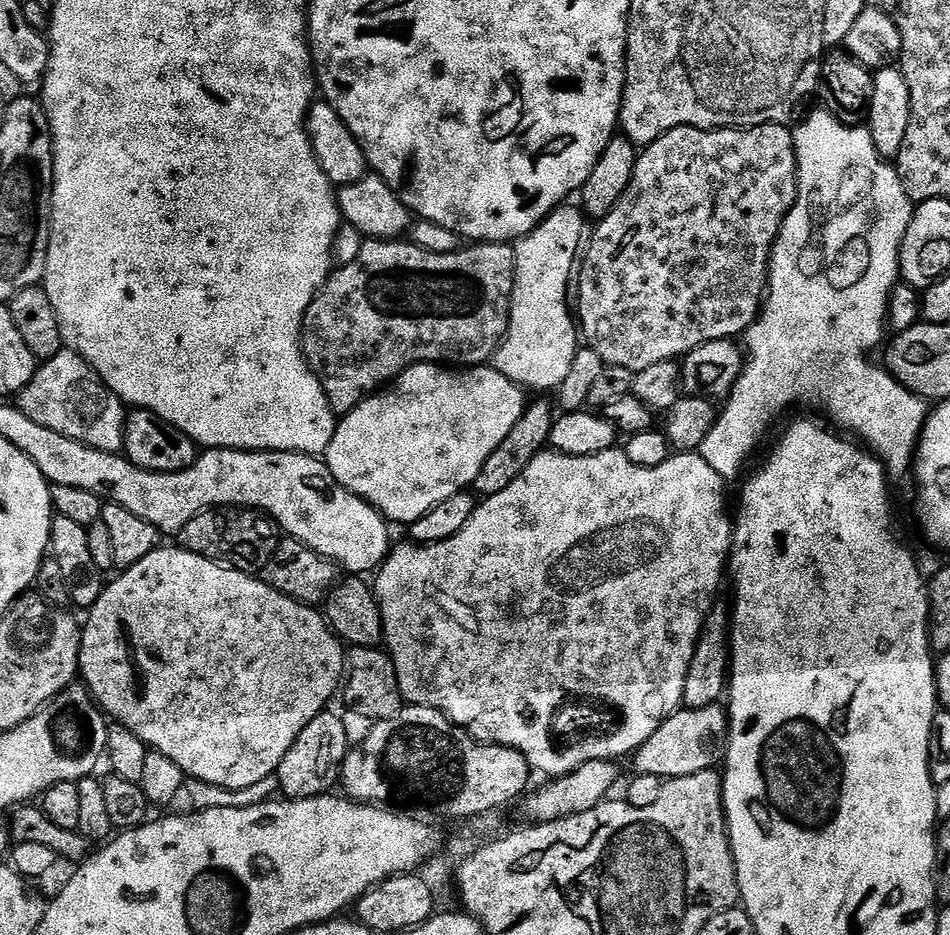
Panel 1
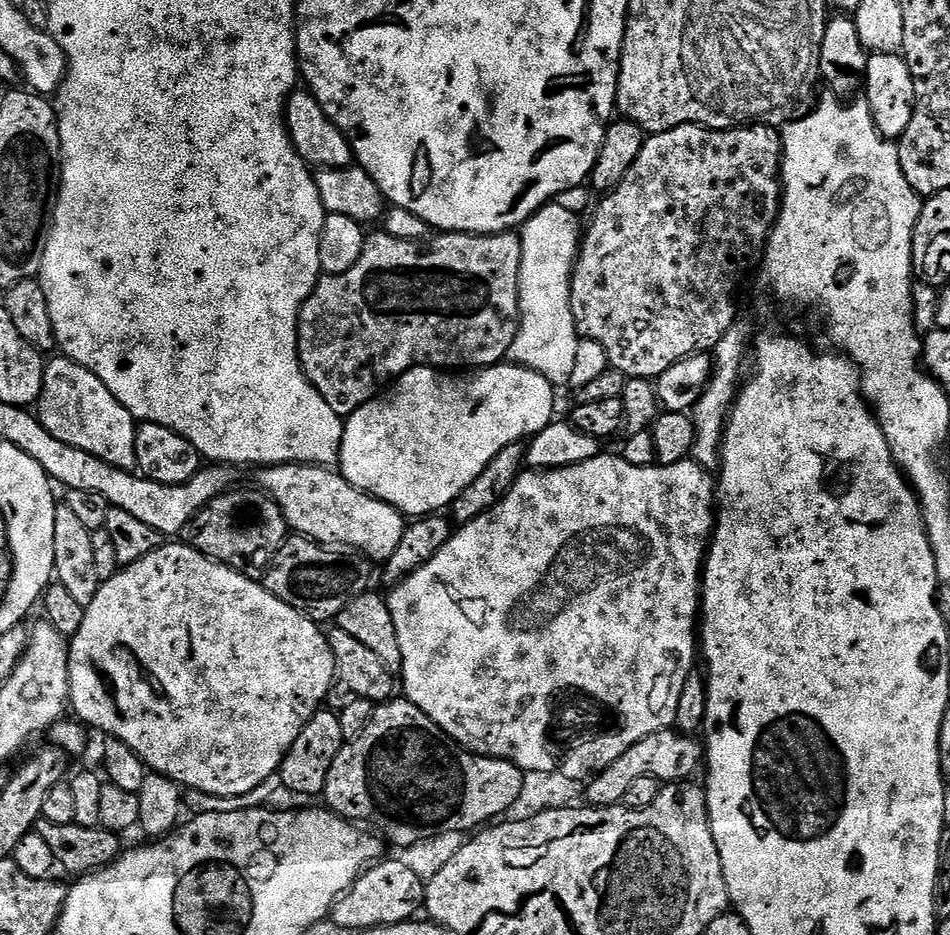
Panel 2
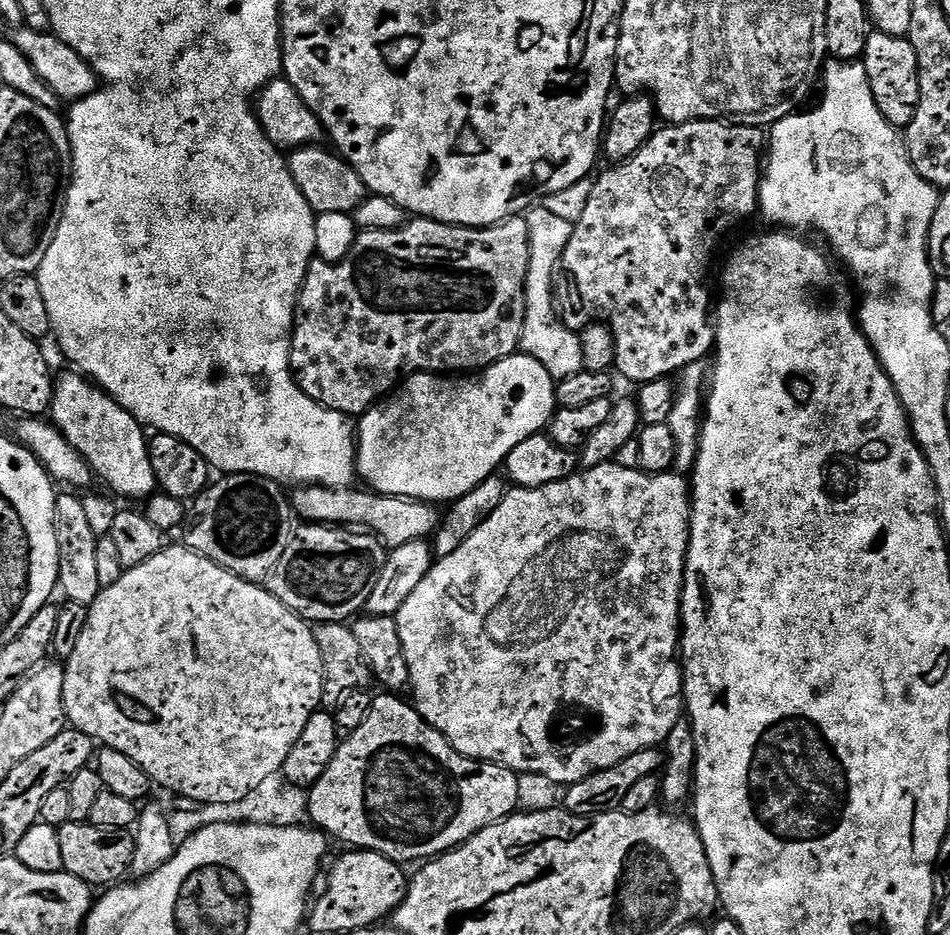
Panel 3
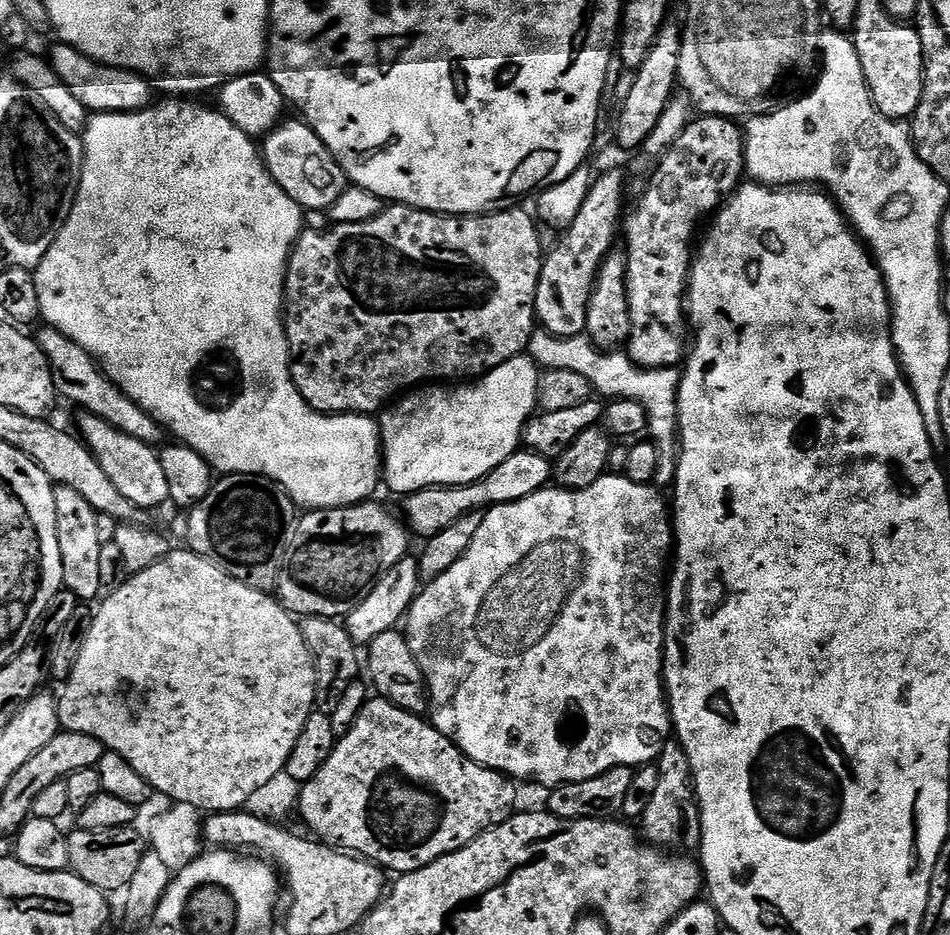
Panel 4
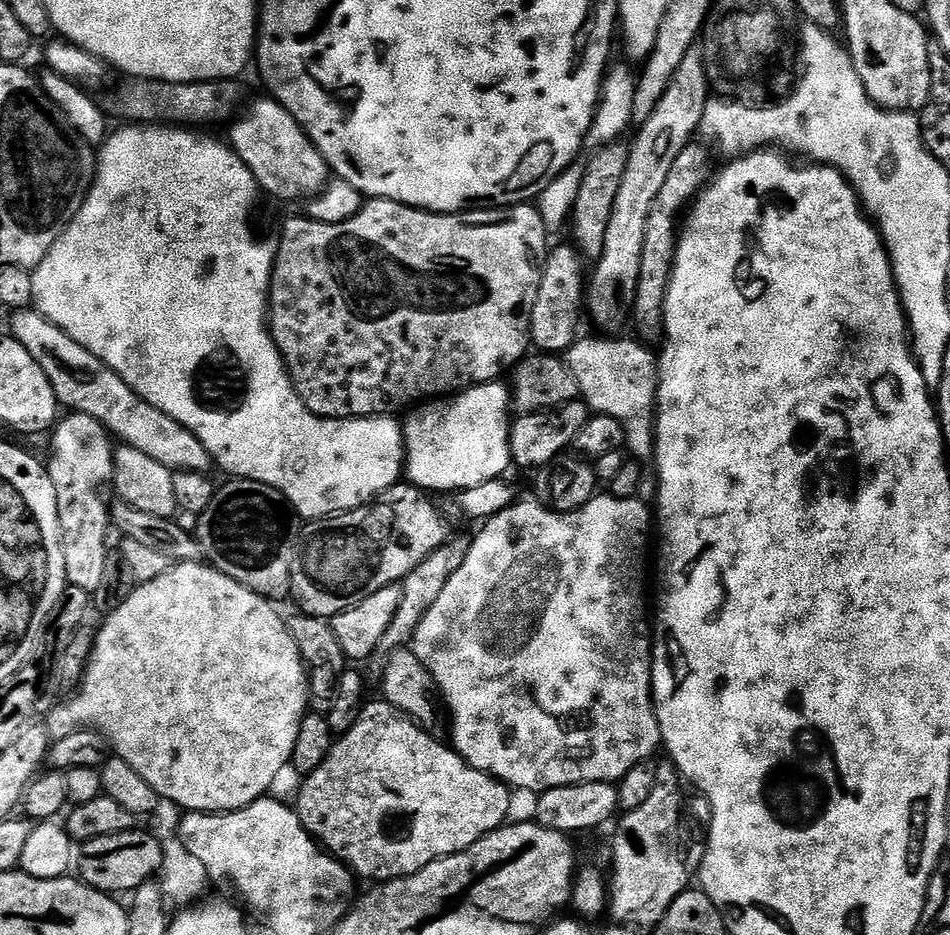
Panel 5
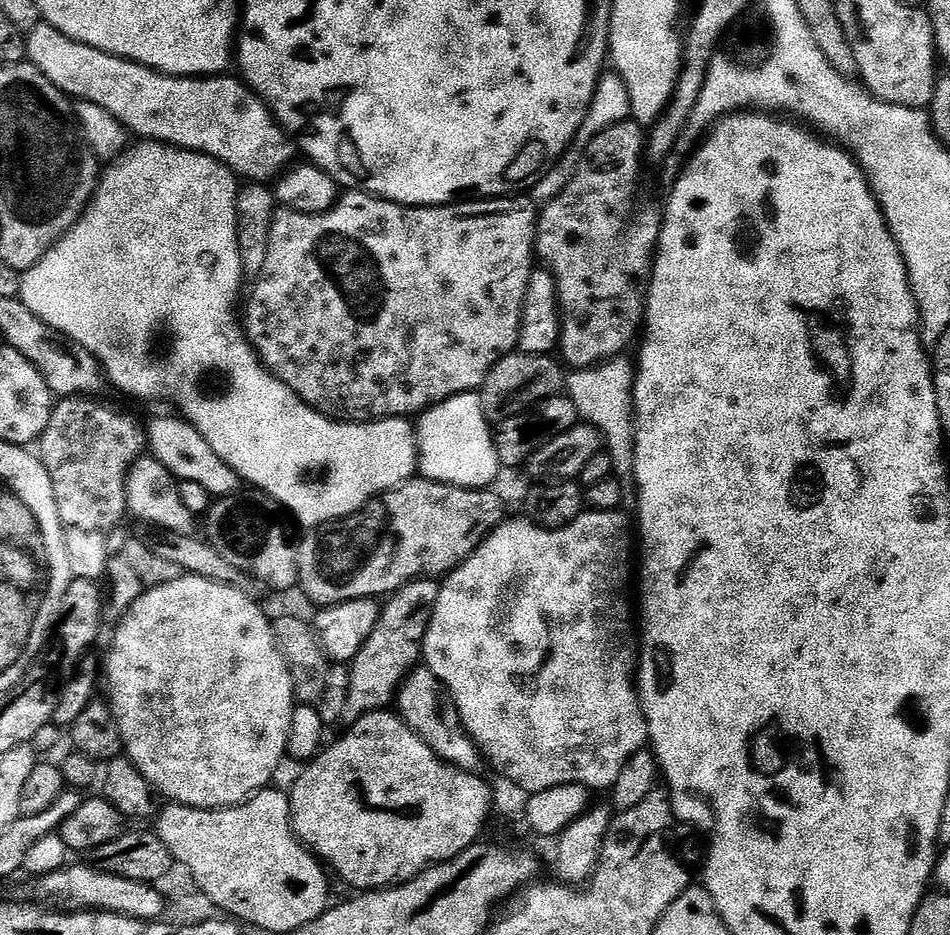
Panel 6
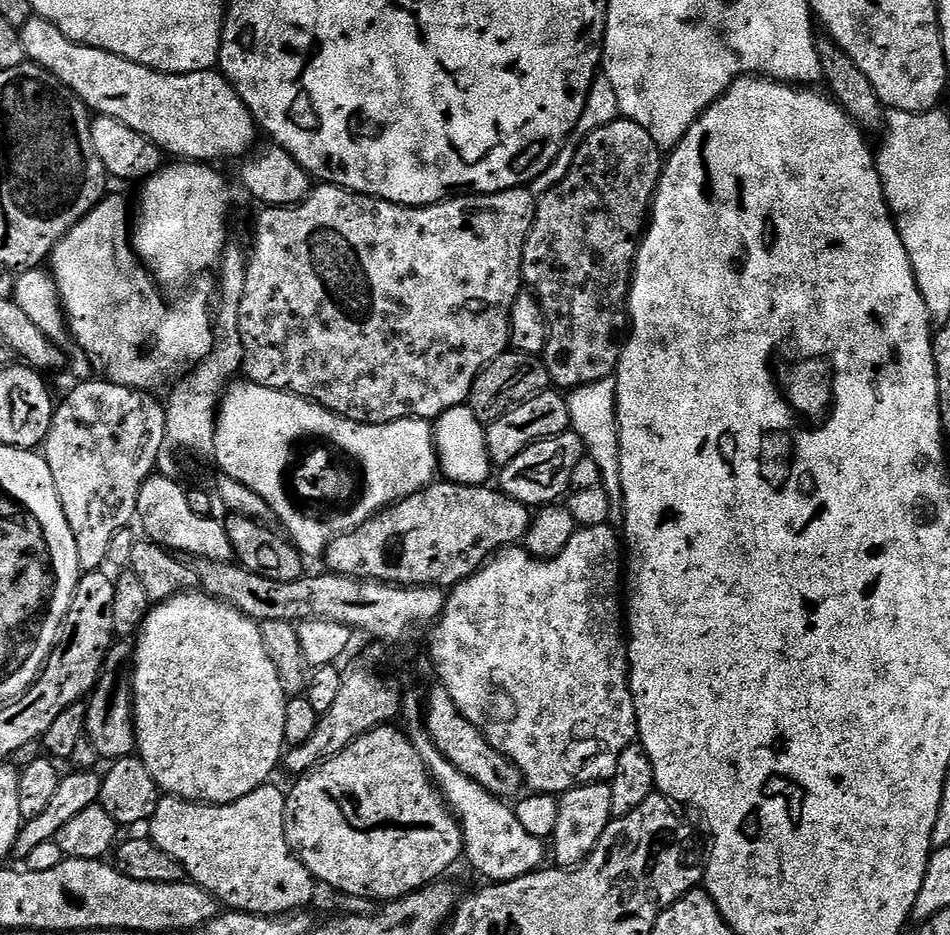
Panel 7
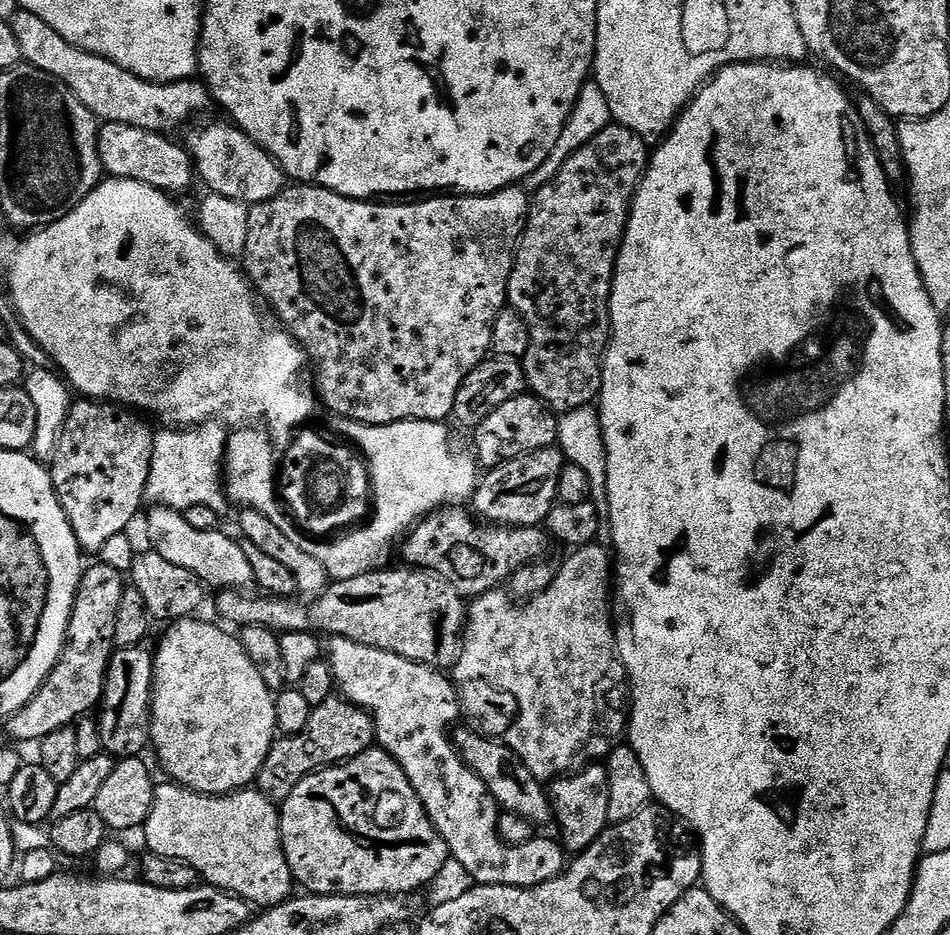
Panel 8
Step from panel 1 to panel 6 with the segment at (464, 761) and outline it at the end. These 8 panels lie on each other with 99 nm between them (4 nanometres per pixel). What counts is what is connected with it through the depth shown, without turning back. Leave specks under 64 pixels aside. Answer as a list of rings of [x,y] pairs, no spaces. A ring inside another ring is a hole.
[[[395,711],[371,712],[351,721],[349,728],[352,729],[337,744],[329,743],[320,755],[305,767],[302,778],[298,778],[298,782],[290,790],[292,829],[296,832],[297,840],[313,856],[323,861],[333,873],[336,871],[346,883],[353,884],[356,890],[379,890],[405,884],[427,868],[432,868],[435,864],[444,864],[448,860],[453,860],[455,856],[461,856],[466,849],[479,841],[476,839],[483,834],[488,815],[491,817],[494,812],[493,785],[488,780],[484,781],[483,775],[463,772],[450,766],[445,760],[440,760],[438,754],[434,754],[434,750],[430,750],[430,746],[426,746],[426,742],[422,742],[422,738],[418,738],[418,734],[414,734],[414,730],[410,730],[410,726],[401,720]]]

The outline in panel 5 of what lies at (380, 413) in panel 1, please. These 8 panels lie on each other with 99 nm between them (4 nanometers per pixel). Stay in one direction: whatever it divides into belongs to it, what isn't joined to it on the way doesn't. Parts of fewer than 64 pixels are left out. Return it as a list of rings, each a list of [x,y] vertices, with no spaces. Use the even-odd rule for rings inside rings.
[[[493,382],[465,388],[447,398],[436,398],[421,403],[407,413],[408,421],[403,421],[404,463],[407,483],[423,488],[429,493],[459,493],[470,486],[478,486],[487,480],[499,480],[512,464],[508,445],[510,427],[510,388],[507,383]]]

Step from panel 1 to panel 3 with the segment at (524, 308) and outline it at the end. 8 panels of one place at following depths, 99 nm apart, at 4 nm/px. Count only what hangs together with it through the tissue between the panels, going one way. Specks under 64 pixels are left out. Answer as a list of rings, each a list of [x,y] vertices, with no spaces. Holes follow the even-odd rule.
[[[543,206],[533,207],[527,213],[526,219],[530,238],[530,270],[526,278],[526,318],[519,351],[542,362],[553,381],[559,382],[585,371],[580,337],[558,318],[558,308],[554,303],[554,277],[557,275],[562,254],[570,242],[573,224]]]

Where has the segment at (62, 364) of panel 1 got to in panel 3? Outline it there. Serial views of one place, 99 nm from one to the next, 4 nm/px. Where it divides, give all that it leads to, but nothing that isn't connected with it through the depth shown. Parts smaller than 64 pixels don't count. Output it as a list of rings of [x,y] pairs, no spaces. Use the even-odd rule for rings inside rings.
[[[67,370],[55,377],[52,389],[51,423],[86,458],[93,473],[113,488],[117,497],[129,496],[132,500],[147,501],[157,491],[154,470],[148,453],[149,437],[146,429],[133,418],[113,396],[97,386],[89,377]]]

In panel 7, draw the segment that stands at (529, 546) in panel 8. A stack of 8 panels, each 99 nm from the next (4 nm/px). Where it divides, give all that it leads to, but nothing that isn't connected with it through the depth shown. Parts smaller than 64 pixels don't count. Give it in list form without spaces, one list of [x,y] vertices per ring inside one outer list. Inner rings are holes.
[[[433,482],[421,492],[410,494],[369,517],[359,525],[361,528],[357,532],[355,529],[346,536],[329,539],[322,560],[328,563],[327,571],[337,576],[378,580],[382,584],[397,586],[435,586],[451,590],[483,568],[497,550],[519,545],[532,525],[532,517],[527,504],[519,504],[499,490],[491,492],[488,486]]]

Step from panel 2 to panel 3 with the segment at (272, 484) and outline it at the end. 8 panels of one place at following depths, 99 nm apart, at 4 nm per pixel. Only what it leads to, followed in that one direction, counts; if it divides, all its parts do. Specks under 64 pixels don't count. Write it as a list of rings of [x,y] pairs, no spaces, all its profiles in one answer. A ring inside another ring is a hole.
[[[320,484],[300,486],[291,493],[290,499],[295,515],[301,521],[313,524],[331,524],[333,526],[355,526],[360,530],[367,530],[373,536],[379,536],[389,549],[406,546],[406,542],[428,540],[440,526],[442,512],[435,503],[423,500],[406,500],[402,496],[382,496],[379,492],[363,490],[359,492],[356,486],[347,488],[323,488]]]

